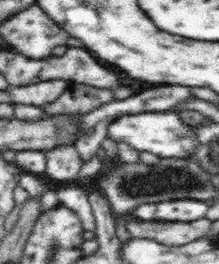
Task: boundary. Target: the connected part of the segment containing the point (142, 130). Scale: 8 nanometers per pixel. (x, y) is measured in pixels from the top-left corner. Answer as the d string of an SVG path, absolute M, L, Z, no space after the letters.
M176 111L122 115L116 121L112 121L110 127L107 128L107 136L112 141L120 141L120 143L124 141L139 152L146 151L162 159L194 157L196 147L198 147L198 138L196 138L194 128L182 122Z

